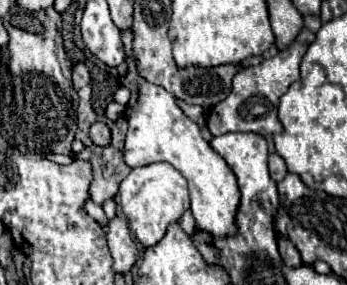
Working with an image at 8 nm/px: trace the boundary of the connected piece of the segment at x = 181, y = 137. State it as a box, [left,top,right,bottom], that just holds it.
[120,61,240,237]

